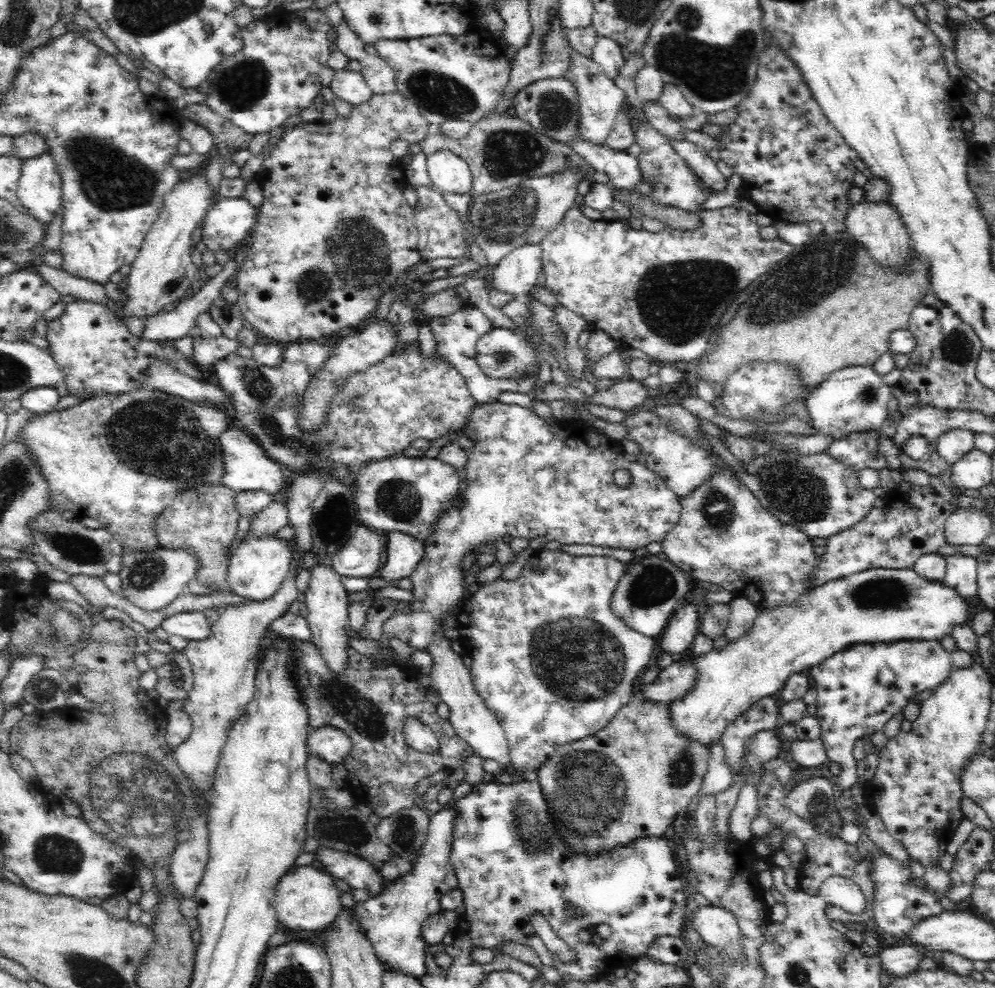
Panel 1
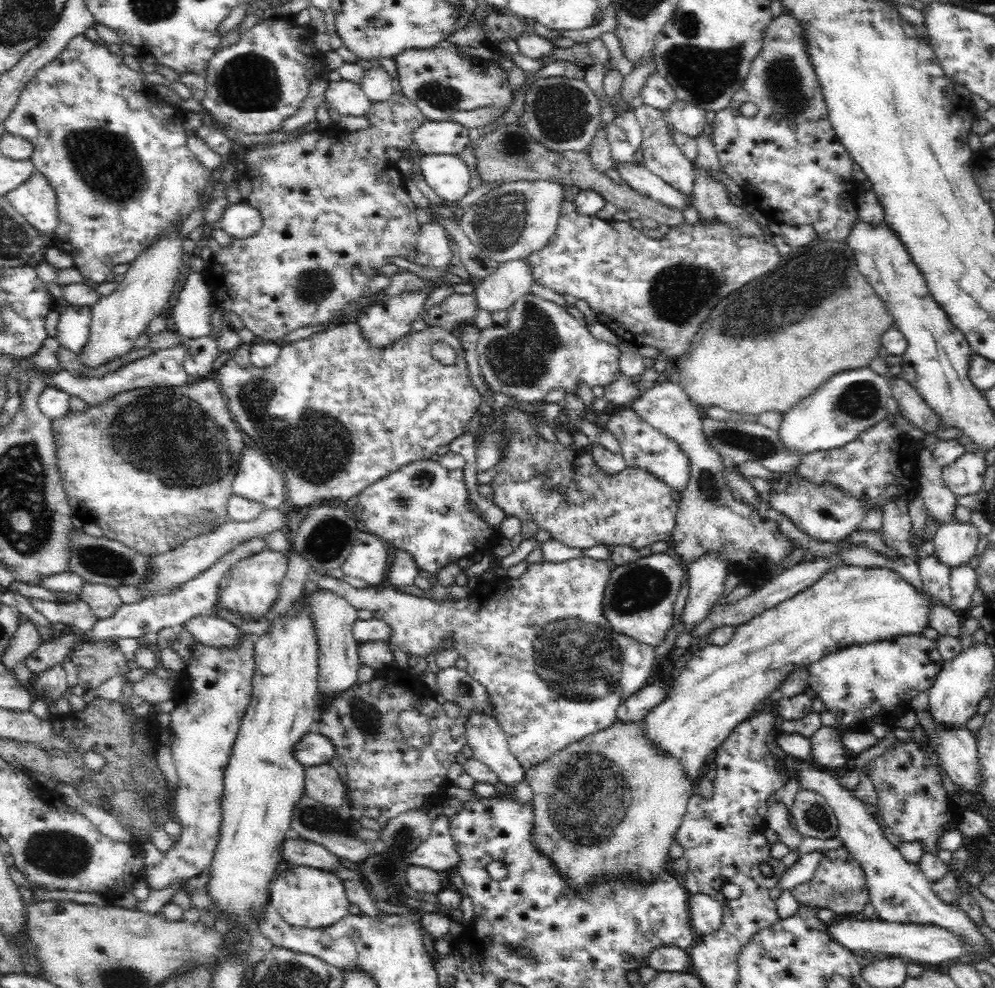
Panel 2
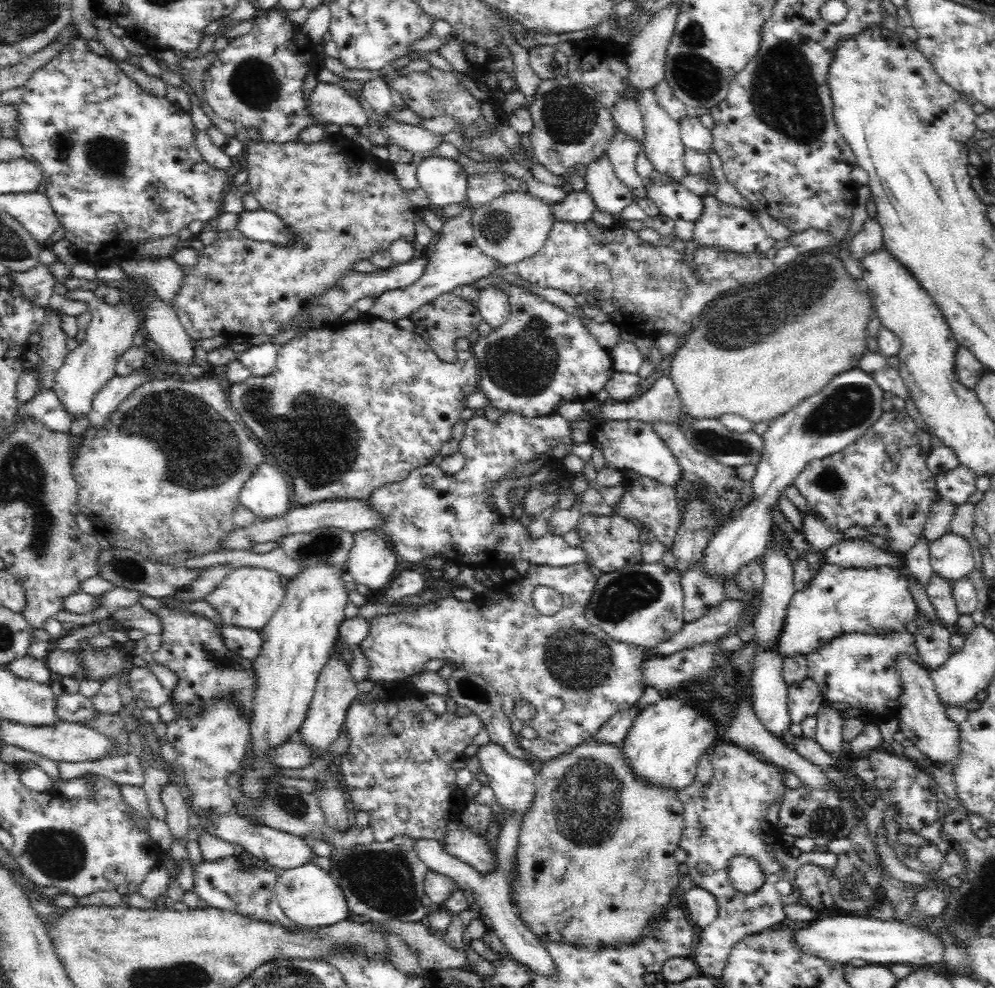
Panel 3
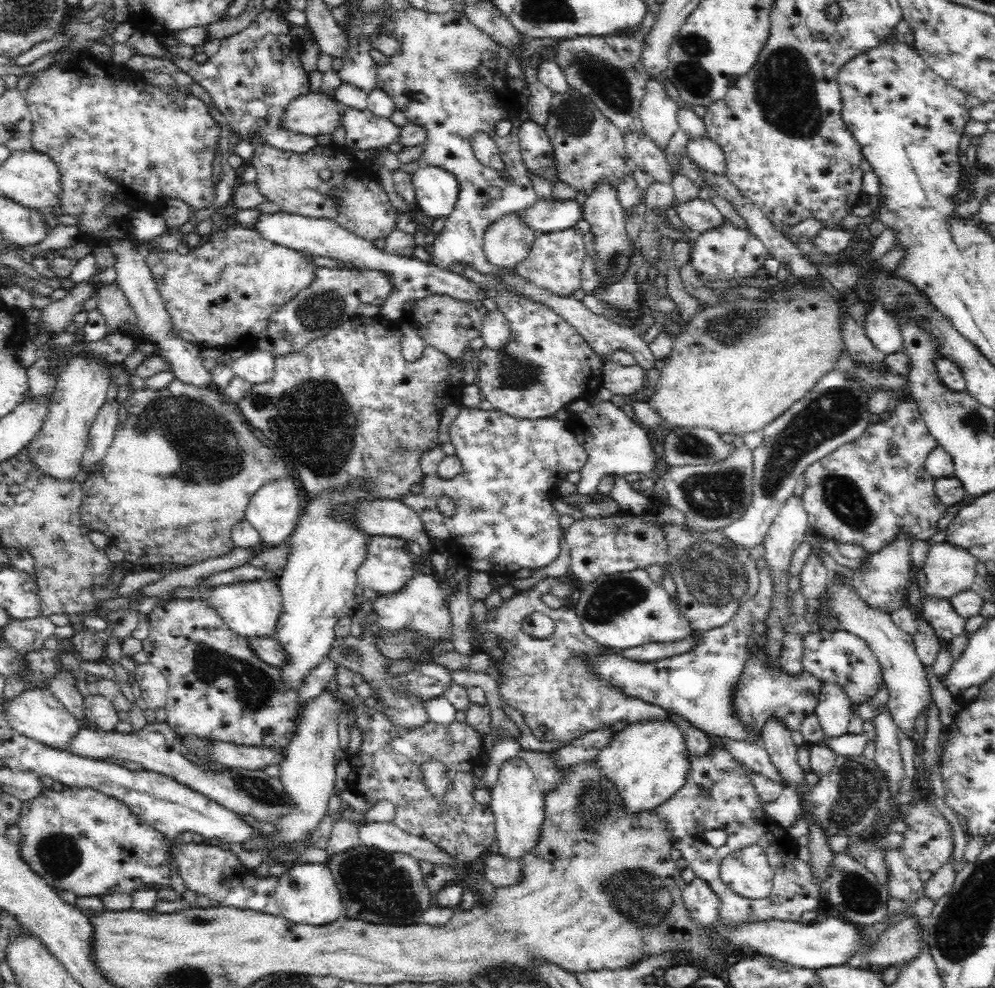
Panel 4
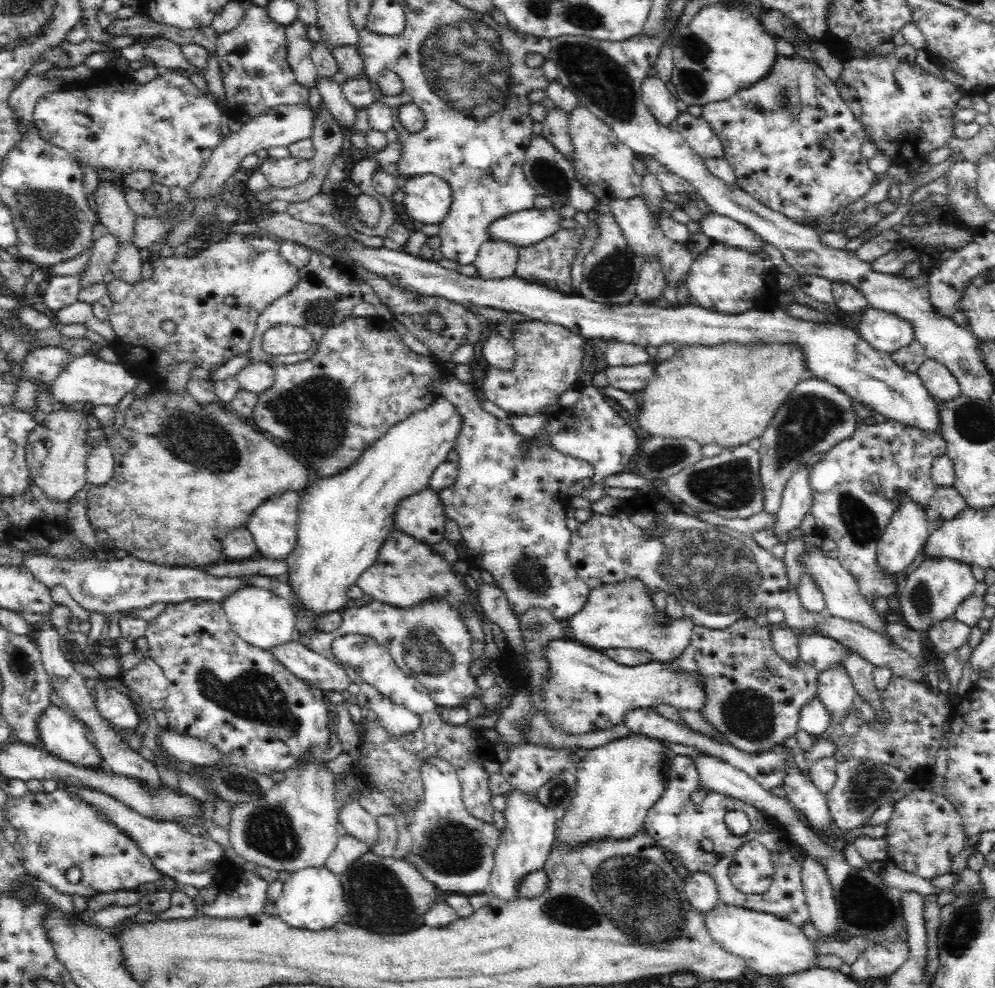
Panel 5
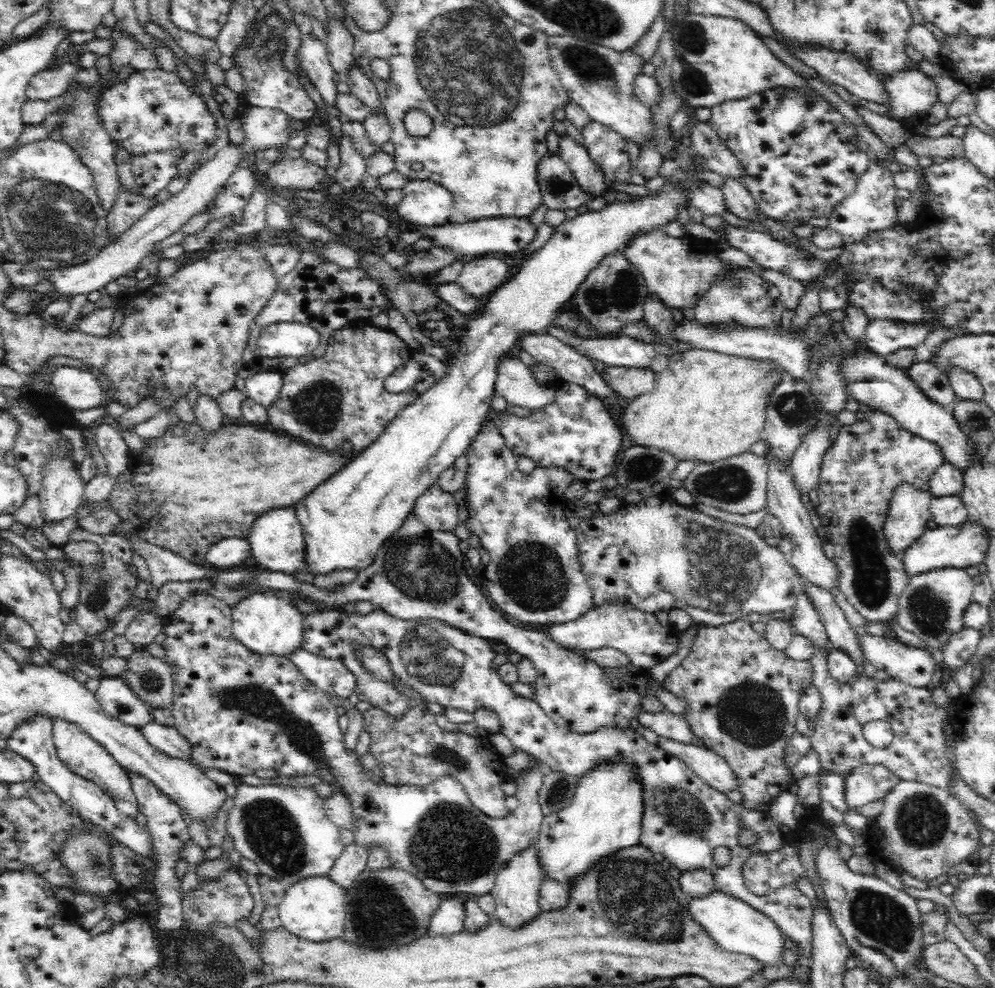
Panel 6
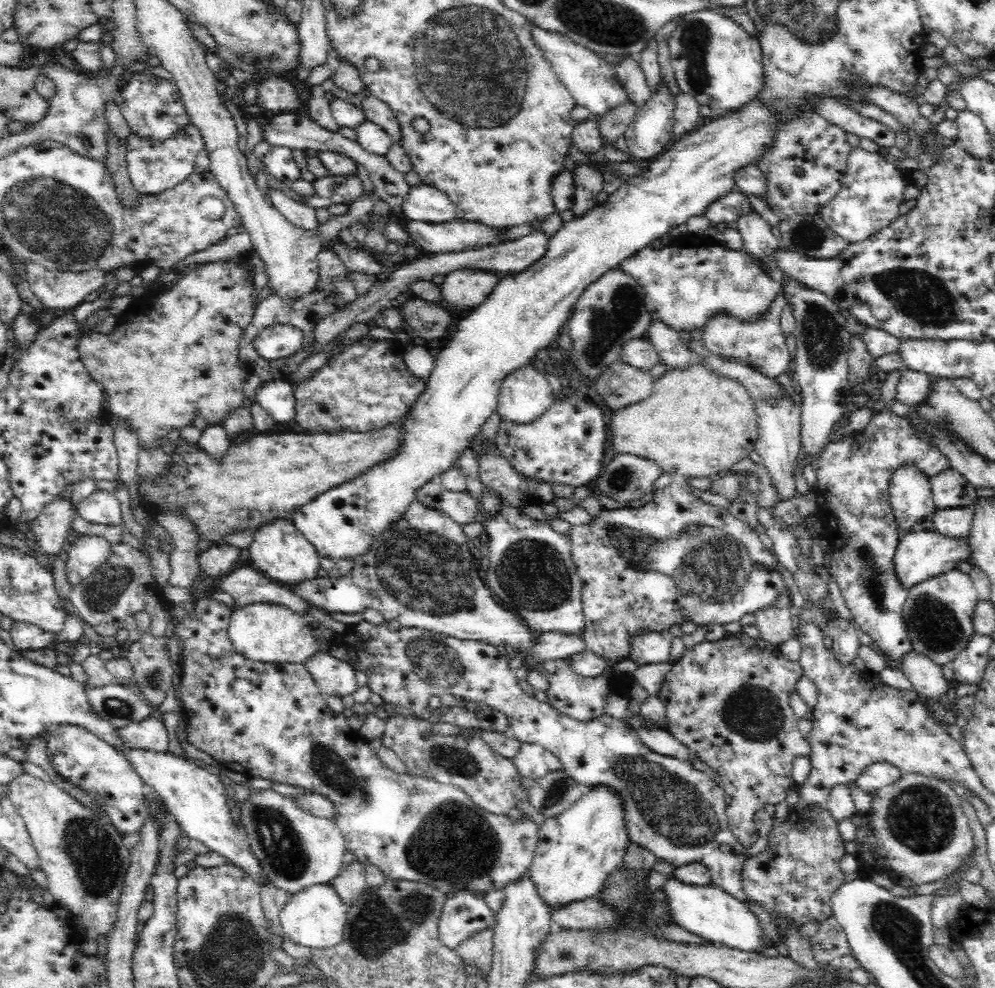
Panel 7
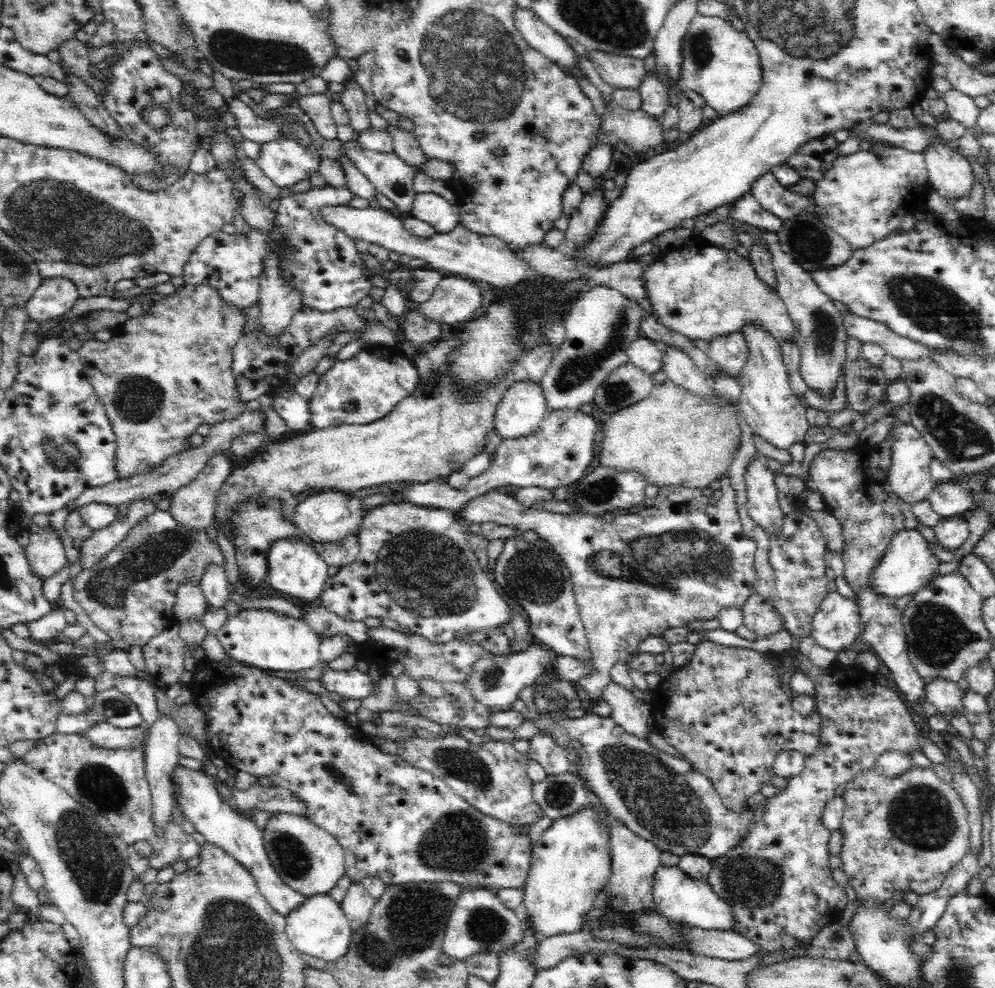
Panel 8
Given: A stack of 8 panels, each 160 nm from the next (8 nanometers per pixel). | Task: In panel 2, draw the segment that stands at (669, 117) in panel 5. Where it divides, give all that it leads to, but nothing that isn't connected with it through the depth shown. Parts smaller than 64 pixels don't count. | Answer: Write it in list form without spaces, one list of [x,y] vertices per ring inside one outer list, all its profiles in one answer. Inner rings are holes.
[[[642,105],[640,108],[634,110],[636,119],[643,131],[643,142],[641,148],[644,150],[643,164],[648,170],[651,170],[656,176],[664,179],[676,189],[686,193],[691,203],[691,192],[693,191],[693,184],[695,182],[693,162],[686,159],[680,148],[675,144],[672,126],[667,122],[667,116],[664,116],[662,110],[654,109],[653,107]]]

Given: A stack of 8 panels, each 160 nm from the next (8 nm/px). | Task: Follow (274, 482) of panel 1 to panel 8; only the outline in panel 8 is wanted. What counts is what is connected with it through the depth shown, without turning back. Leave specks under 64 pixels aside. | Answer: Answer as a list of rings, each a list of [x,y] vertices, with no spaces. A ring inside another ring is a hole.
[[[278,540],[269,555],[269,566],[270,573],[267,579],[268,589],[273,590],[277,596],[287,598],[296,605],[322,606],[321,599],[324,595],[324,588],[329,580],[328,564],[322,560],[320,554],[316,553],[311,546],[308,546],[305,542]]]

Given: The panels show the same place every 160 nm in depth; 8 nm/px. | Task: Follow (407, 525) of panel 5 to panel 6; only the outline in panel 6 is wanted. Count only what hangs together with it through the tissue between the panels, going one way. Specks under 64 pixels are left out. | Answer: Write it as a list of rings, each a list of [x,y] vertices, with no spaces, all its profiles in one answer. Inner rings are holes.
[[[437,484],[430,485],[416,500],[412,513],[426,525],[426,530],[454,530],[458,524],[458,502]]]

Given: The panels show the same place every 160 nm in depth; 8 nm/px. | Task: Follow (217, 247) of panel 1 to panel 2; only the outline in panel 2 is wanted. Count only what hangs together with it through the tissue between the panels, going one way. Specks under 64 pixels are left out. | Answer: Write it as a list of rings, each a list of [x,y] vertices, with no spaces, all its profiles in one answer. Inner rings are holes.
[[[232,204],[228,206],[222,219],[213,228],[220,226],[224,231],[228,231],[233,239],[245,239],[258,234],[258,230],[264,225],[262,214],[248,204]]]

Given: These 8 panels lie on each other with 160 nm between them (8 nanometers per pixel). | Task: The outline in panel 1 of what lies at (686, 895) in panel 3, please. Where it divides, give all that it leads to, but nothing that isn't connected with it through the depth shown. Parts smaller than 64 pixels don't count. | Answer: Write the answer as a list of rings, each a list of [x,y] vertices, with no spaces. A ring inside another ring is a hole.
[[[697,905],[691,912],[691,925],[705,944],[726,950],[730,958],[741,953],[738,925],[722,907]]]

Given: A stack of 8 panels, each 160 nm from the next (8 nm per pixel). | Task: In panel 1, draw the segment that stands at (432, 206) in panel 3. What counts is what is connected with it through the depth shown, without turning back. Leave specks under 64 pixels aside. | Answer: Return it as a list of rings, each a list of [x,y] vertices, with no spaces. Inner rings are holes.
[[[438,150],[426,158],[426,164],[431,182],[443,193],[466,194],[471,189],[471,169],[458,154]]]

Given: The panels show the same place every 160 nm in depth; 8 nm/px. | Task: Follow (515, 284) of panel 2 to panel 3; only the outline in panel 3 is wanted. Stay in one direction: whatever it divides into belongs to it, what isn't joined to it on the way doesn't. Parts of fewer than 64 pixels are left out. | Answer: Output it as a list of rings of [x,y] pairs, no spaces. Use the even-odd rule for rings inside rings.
[[[486,288],[478,290],[478,307],[484,322],[492,328],[498,330],[500,326],[506,324],[510,316],[510,307],[507,296],[501,290]]]

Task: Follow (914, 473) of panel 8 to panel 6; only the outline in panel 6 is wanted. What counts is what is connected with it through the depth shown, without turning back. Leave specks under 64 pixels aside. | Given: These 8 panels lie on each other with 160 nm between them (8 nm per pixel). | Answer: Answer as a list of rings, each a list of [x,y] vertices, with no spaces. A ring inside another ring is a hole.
[[[907,482],[898,483],[894,487],[894,492],[891,498],[888,518],[886,519],[883,538],[886,538],[890,549],[900,556],[906,551],[906,547],[910,546],[925,530],[926,523],[931,519],[929,509],[933,495],[929,491],[922,490],[916,485]]]

